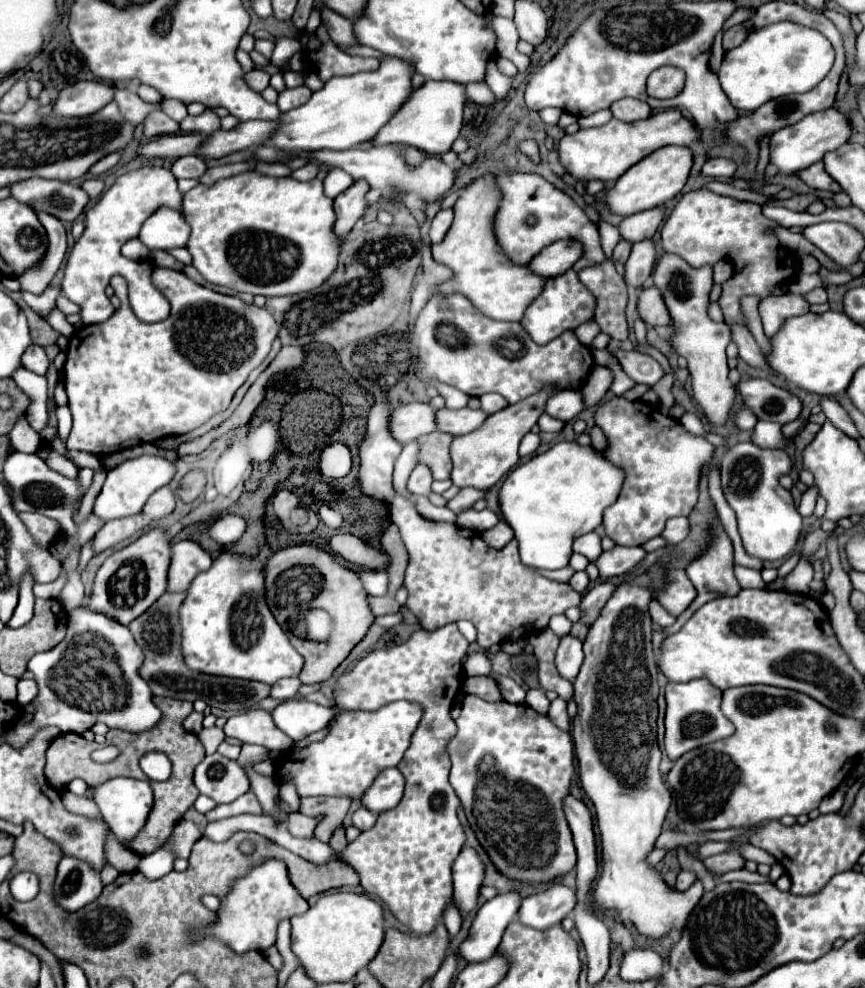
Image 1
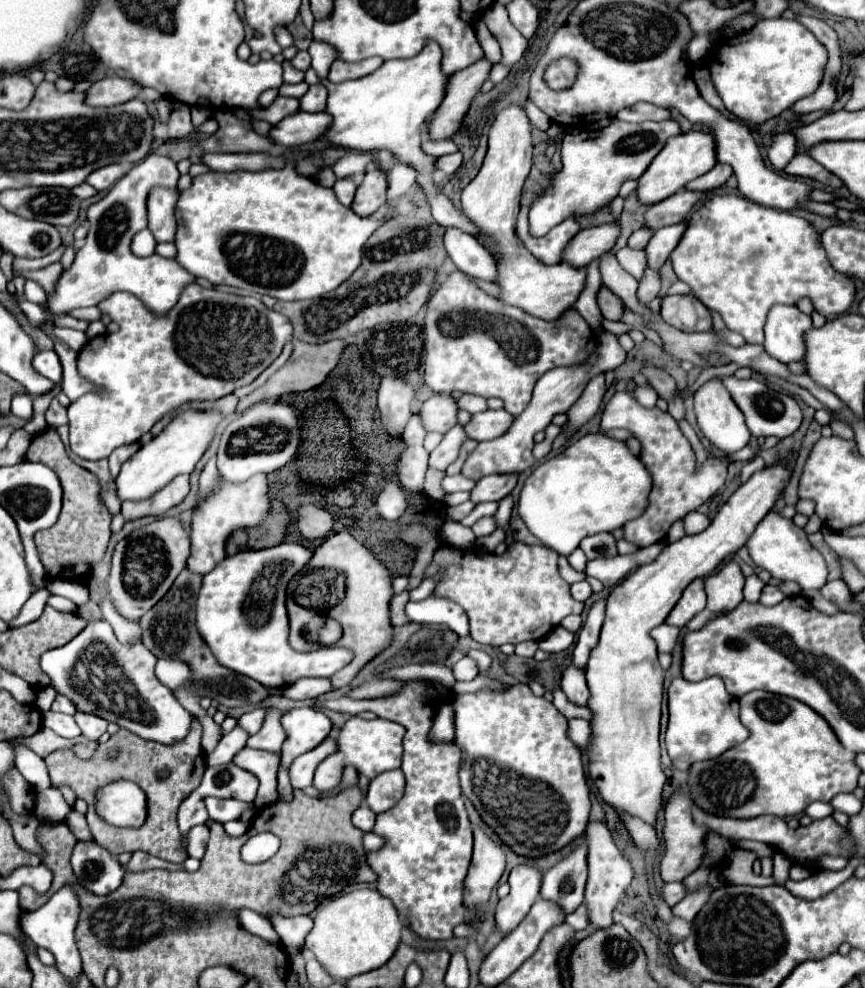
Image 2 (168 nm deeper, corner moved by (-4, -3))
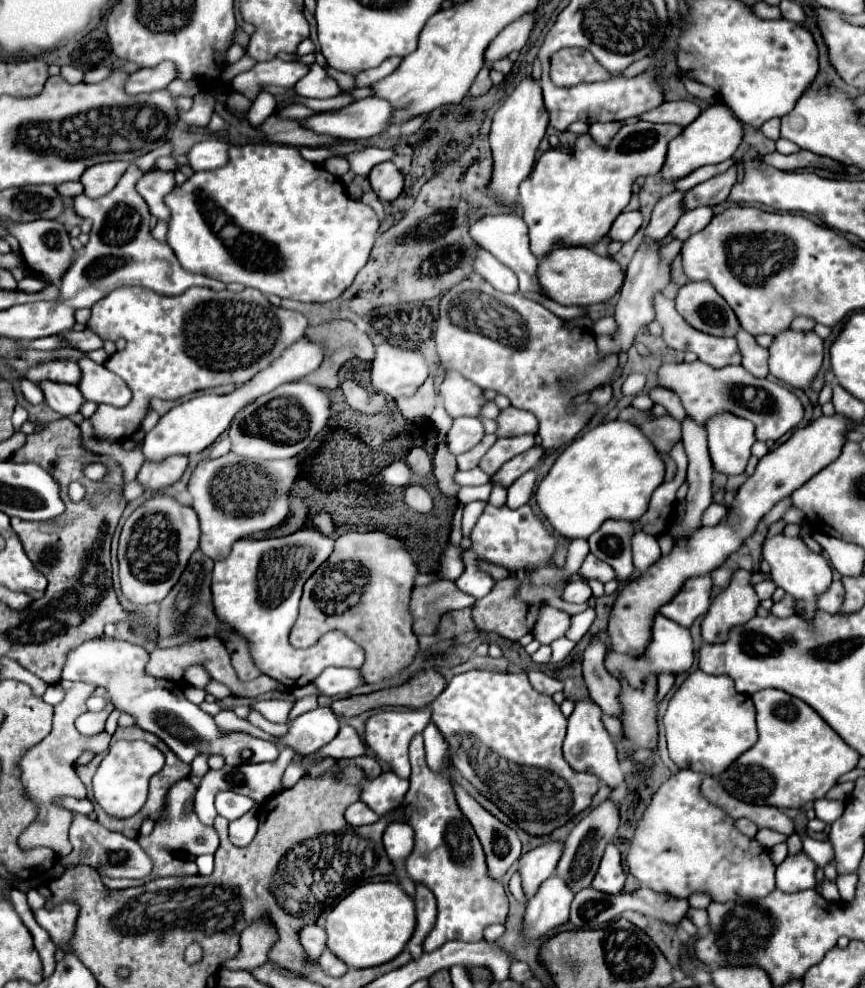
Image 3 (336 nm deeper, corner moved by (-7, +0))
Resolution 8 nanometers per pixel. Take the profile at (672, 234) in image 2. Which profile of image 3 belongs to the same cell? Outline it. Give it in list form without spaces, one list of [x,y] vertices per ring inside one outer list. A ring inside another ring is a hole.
[[[702,206],[702,208],[696,208],[696,210],[688,210],[676,222],[676,226],[672,228],[670,236],[680,240],[680,242],[686,242],[692,234],[700,232],[712,220],[712,216],[714,216],[714,212],[708,206]]]

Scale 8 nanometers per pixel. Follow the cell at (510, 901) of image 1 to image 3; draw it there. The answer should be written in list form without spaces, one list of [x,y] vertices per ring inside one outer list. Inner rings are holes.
[[[550,842],[526,852],[518,860],[518,874],[522,876],[522,890],[526,898],[532,898],[538,892],[540,884],[554,874],[560,854],[562,854],[562,844]]]

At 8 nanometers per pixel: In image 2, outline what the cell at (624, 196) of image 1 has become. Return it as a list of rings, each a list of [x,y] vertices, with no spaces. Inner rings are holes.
[[[687,131],[681,133],[677,137],[671,137],[665,147],[659,151],[659,155],[653,159],[653,163],[649,165],[649,169],[643,173],[643,177],[639,179],[639,199],[643,203],[659,203],[663,199],[667,199],[669,195],[677,193],[679,189],[685,187],[685,183],[689,183],[695,177],[701,177],[703,173],[707,173],[709,169],[713,169],[713,165],[717,163],[717,153],[715,153],[715,141],[713,141],[713,133],[709,131]]]

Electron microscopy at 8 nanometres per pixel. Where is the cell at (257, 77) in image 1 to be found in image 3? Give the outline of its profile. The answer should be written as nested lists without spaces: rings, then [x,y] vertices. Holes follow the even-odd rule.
[[[260,92],[256,96],[256,100],[252,102],[252,108],[248,112],[248,122],[258,126],[258,122],[264,122],[264,118],[268,118],[276,108],[276,98],[270,92]]]

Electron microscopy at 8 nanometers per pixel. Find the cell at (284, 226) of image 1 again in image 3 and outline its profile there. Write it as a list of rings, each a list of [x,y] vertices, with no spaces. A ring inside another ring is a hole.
[[[280,144],[230,146],[230,162],[226,166],[196,172],[166,196],[166,206],[172,212],[168,222],[168,246],[174,250],[184,270],[206,274],[224,284],[242,282],[244,286],[262,290],[262,294],[276,294],[298,302],[328,302],[338,298],[368,262],[380,228],[374,210],[364,202],[348,198],[336,176],[302,158],[298,148]],[[226,230],[246,232],[238,232],[232,240],[218,238],[218,234]]]

